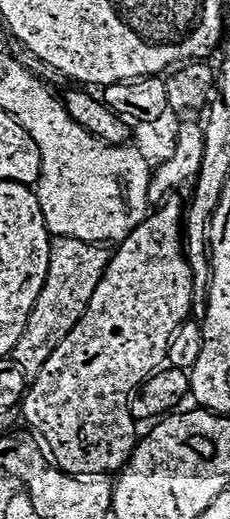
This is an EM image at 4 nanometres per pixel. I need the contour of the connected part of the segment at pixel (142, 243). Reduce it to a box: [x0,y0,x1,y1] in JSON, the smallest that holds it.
[22,200,192,478]

